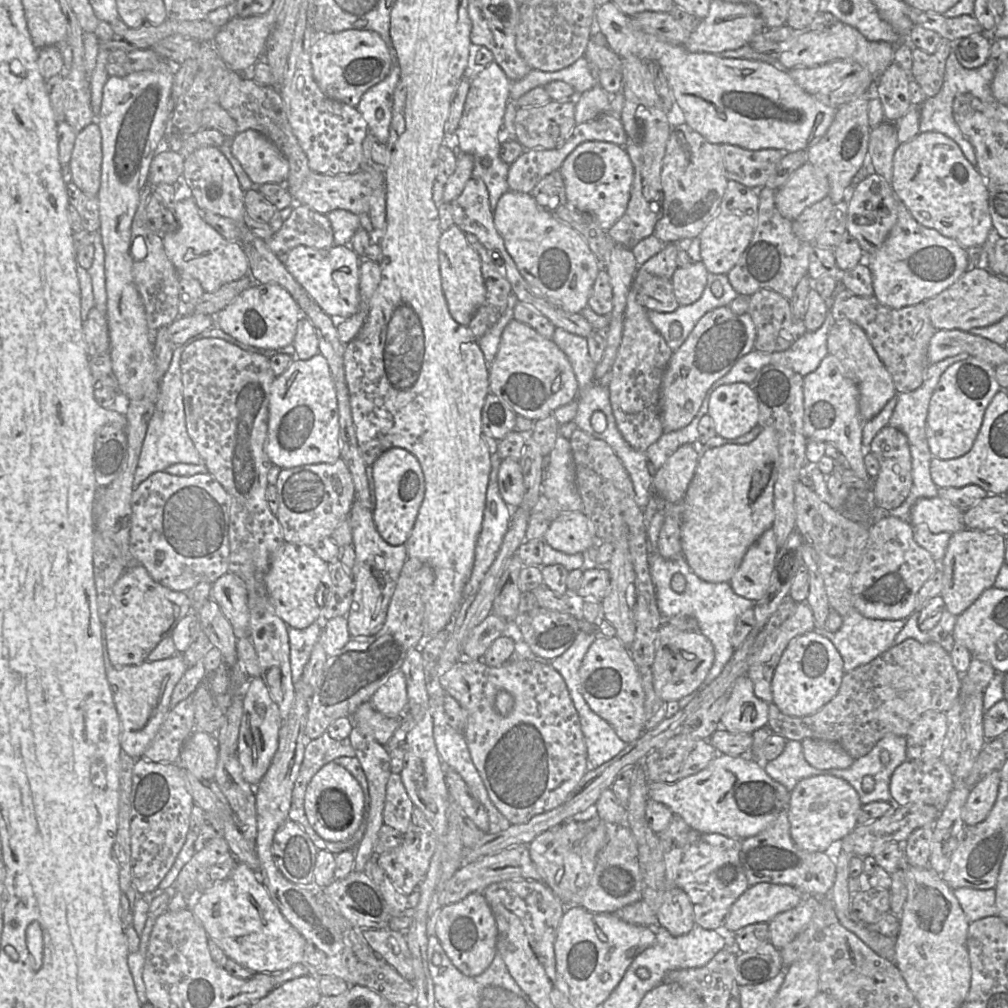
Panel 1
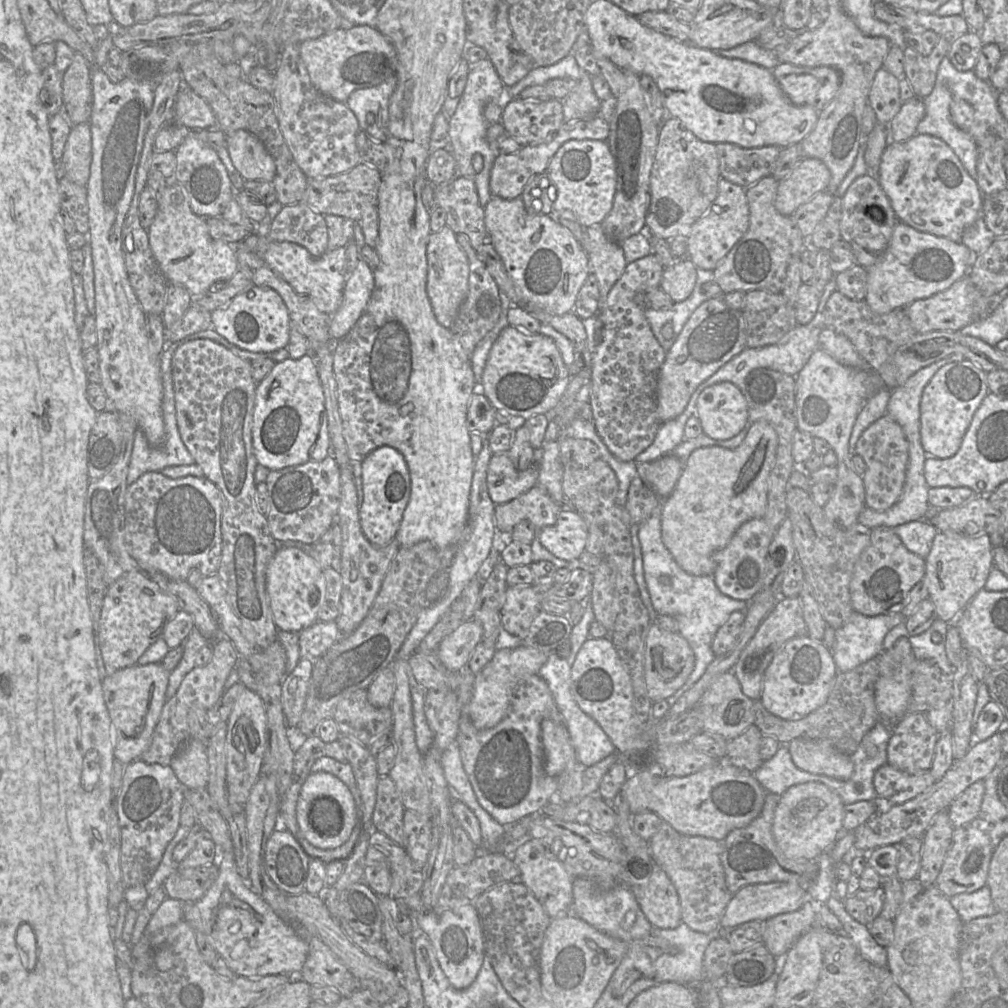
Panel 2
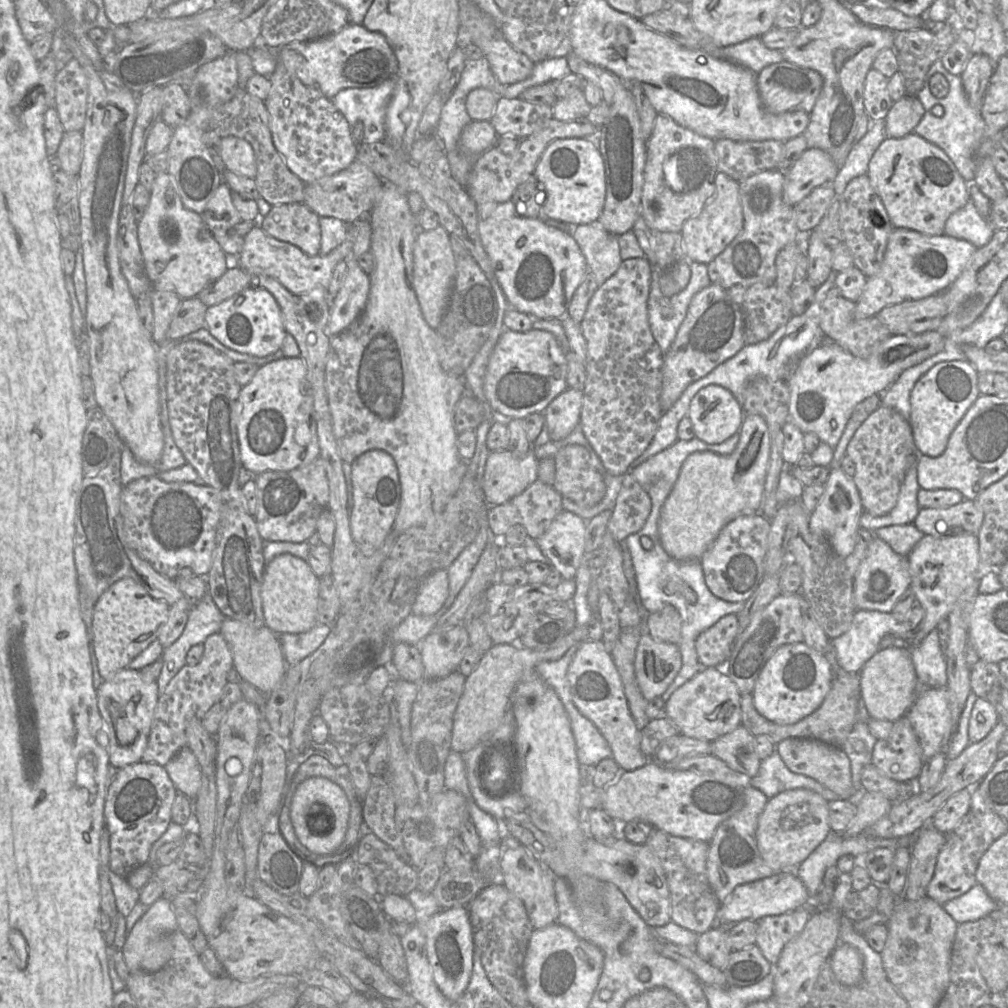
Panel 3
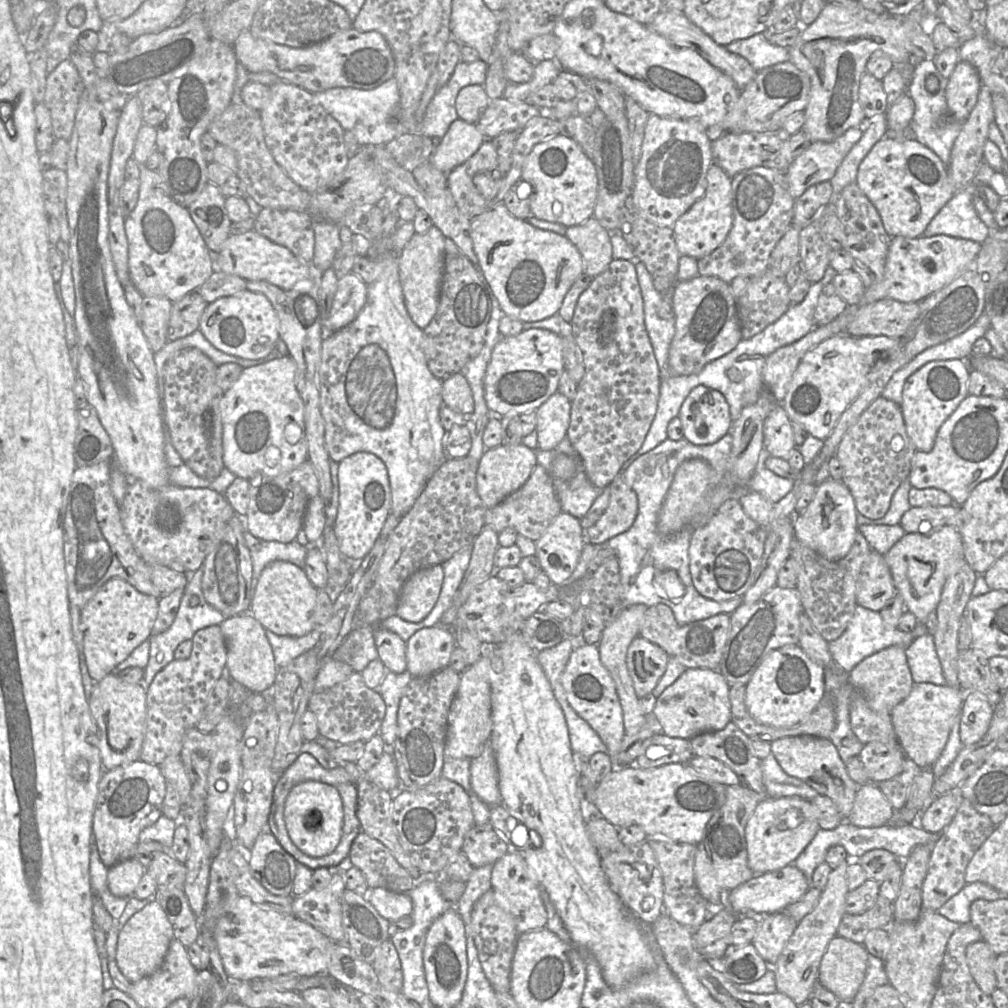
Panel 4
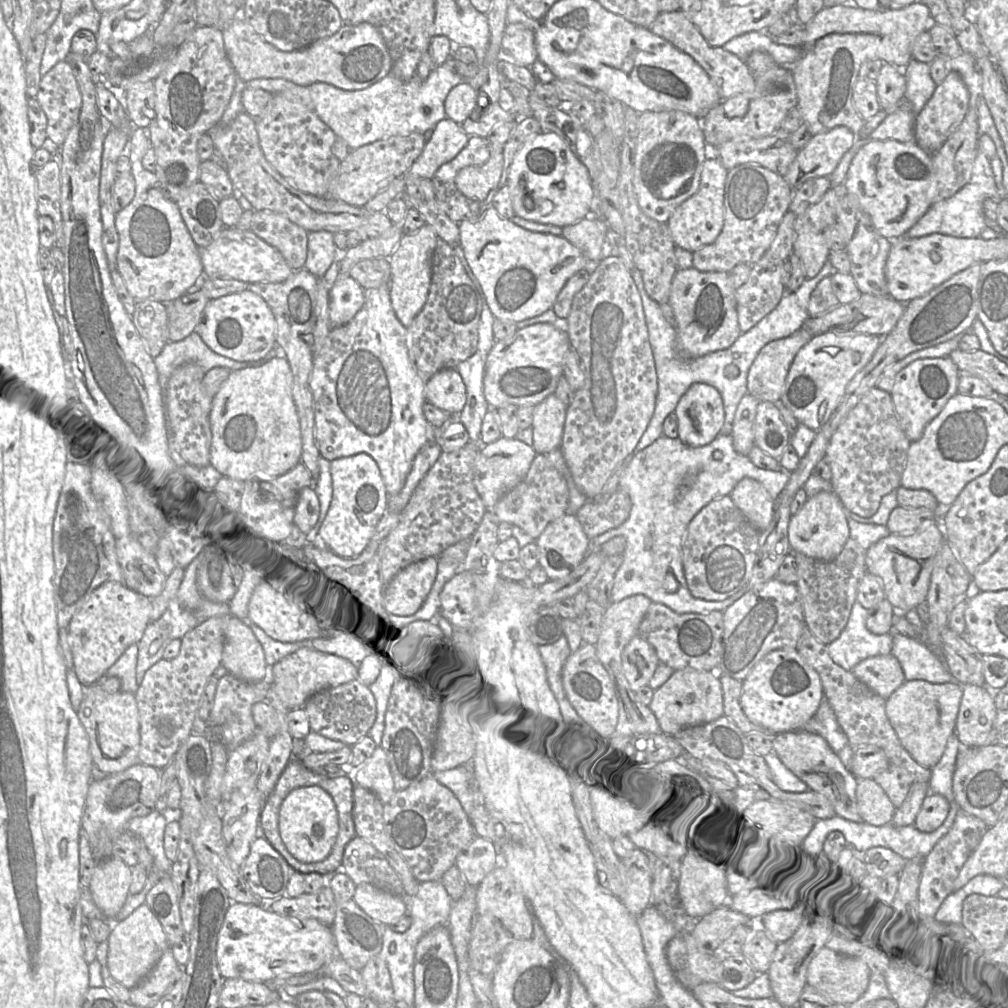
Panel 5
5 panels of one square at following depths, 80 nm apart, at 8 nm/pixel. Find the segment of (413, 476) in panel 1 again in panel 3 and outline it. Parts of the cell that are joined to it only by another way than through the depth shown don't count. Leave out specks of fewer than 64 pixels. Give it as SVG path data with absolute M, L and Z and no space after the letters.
M373 449L361 454L350 466L351 536L356 546L365 555L372 555L384 545L399 509L401 485L398 468L393 457L381 449Z

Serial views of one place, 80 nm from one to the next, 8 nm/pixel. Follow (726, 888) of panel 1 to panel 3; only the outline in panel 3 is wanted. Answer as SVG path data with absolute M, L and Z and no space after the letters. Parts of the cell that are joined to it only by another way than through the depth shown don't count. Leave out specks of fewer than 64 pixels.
M654 828L644 844L659 859L665 873L671 898L671 922L697 934L714 927L722 903L718 900L707 878L706 862L709 843L672 836Z

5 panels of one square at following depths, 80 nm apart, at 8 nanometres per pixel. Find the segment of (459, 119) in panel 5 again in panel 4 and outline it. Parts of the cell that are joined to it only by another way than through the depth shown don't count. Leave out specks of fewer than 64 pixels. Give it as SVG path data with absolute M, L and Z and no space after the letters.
M468 85L463 87L455 101L459 119L476 124L488 107L491 99L483 85Z

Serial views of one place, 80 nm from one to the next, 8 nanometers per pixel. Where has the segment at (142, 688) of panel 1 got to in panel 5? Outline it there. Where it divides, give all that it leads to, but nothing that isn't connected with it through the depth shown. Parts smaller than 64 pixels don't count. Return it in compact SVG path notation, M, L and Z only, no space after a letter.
M95 683L83 686L83 693L84 698L77 713L89 738L94 766L110 775L138 763L140 724L135 693L120 690L109 693Z

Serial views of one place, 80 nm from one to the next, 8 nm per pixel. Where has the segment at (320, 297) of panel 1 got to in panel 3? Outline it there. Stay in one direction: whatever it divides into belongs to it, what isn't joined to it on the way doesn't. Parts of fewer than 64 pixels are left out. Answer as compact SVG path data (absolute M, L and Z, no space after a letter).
M256 225L244 237L242 250L237 256L228 256L229 259L234 257L238 267L245 270L248 274L266 275L277 279L285 288L293 293L303 293L311 290L326 290L331 281L332 272L336 265L351 253L353 246L353 237L346 239L337 249L327 255L309 256L295 245L279 241L267 235L259 225Z

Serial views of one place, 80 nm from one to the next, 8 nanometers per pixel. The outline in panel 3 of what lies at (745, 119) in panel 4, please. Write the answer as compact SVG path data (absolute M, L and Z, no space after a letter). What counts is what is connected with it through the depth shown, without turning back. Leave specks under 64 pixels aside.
M783 60L771 64L756 74L757 87L764 108L771 114L803 111L810 113L822 90L823 79L814 70Z

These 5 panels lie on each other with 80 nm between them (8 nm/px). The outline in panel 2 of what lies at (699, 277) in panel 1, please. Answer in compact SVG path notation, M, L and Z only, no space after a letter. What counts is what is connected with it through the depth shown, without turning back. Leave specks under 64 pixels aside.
M686 258L664 269L659 287L675 302L687 299L693 292L697 279L697 267Z

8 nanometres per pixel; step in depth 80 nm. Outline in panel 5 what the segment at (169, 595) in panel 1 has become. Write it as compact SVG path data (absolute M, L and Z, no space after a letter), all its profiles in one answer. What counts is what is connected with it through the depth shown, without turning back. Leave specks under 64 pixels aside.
M108 580L91 592L67 627L73 671L82 685L94 684L128 646L138 643L151 621L151 611L152 599L130 589L123 582Z

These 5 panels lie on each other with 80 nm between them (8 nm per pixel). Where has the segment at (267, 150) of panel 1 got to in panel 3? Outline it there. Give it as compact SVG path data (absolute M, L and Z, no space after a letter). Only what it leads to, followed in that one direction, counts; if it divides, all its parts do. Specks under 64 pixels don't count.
M235 136L222 138L220 156L227 171L254 179L257 174L255 154L249 142Z

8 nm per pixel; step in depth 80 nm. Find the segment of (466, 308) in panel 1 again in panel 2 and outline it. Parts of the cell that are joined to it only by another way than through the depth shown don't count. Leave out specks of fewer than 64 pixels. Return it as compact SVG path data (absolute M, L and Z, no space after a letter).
M448 226L431 233L427 243L427 284L426 290L437 321L450 327L460 305L468 292L469 261L457 242L457 234Z

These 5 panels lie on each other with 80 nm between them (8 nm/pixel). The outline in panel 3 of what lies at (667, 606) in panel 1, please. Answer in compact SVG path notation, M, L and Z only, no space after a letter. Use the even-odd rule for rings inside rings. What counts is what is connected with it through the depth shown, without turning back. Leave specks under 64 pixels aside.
M699 561L681 563L680 569L678 570L679 571L671 572L659 571L662 575L662 583L665 587L661 588L656 586L657 592L661 595L661 609L670 605L677 610L681 619L681 637L678 646L682 656L682 667L674 681L661 695L664 704L677 688L691 679L702 668L698 661L695 647L697 637L703 631L713 626L723 616L727 614L738 614L744 609L744 602L728 602L717 598L711 593L705 583ZM669 581L677 581L678 583L674 584L676 587L670 588L669 585L667 585Z

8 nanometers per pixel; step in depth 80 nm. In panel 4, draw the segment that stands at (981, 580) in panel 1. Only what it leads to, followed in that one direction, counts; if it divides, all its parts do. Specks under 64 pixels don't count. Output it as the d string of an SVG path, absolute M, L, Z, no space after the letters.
M952 526L932 527L928 534L906 533L884 554L884 559L897 593L903 598L905 611L915 615L922 625L927 616L935 612L946 580L967 564L961 535Z

